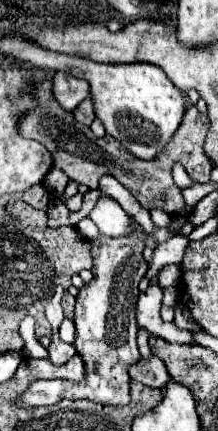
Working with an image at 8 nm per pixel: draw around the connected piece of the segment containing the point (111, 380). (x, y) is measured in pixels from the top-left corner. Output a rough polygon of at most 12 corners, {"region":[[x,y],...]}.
{"region":[[128,239],[92,241],[76,297],[84,383],[36,381],[18,405],[130,403],[138,283]]}

